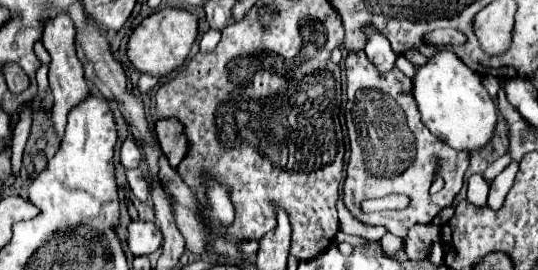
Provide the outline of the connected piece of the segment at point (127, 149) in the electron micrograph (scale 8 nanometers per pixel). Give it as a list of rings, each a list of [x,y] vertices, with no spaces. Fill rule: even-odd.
[[[125,139],[123,147],[121,147],[121,163],[127,167],[127,169],[133,169],[133,167],[139,167],[141,163],[141,151],[137,147],[137,143],[133,139]]]

